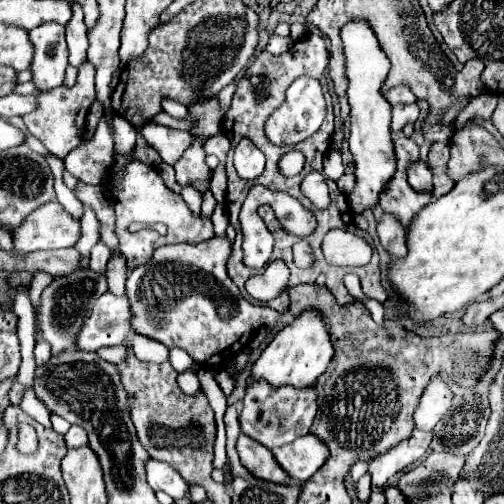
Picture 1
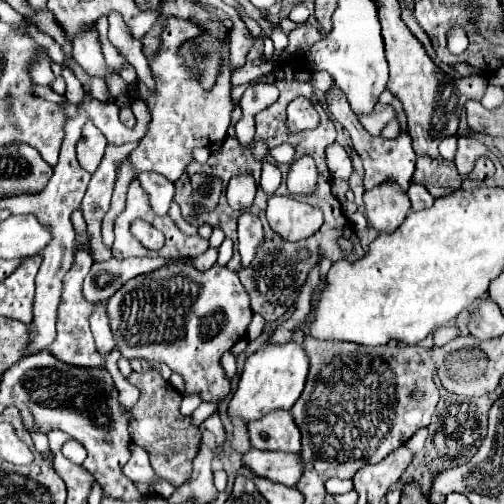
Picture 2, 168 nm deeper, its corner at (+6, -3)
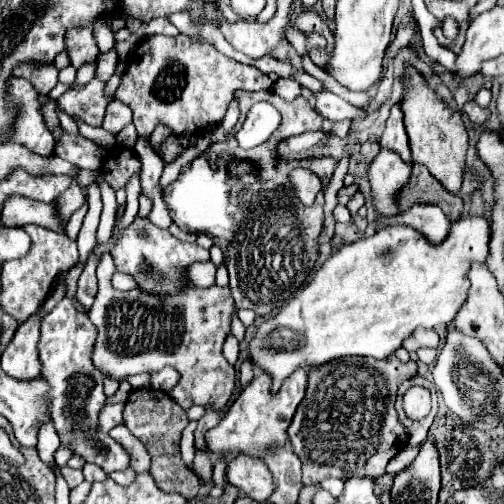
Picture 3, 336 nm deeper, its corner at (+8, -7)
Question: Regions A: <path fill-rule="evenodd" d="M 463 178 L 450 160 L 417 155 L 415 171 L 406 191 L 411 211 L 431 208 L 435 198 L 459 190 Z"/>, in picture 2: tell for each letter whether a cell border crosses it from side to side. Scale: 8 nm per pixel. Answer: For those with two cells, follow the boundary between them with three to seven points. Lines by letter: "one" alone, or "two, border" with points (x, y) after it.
A: two, border (411, 182), (421, 183), (434, 198)

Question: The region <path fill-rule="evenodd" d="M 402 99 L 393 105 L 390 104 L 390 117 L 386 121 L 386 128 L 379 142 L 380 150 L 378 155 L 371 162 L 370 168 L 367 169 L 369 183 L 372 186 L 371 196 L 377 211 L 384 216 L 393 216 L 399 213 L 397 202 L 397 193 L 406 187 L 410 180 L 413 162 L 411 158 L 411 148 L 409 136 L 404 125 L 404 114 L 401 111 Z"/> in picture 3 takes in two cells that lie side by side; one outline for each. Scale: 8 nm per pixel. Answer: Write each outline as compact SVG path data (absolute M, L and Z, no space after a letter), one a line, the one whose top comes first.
M402 99L393 105L390 104L390 117L386 121L386 128L379 142L380 147L391 148L402 159L413 164L409 136L404 125L404 114L401 111Z
M380 147L379 152L374 161L371 162L370 168L366 171L370 179L369 183L372 186L371 196L377 211L386 217L394 217L395 214L399 213L397 193L400 193L402 188L407 186L413 164L406 162L396 151L392 151L391 148Z

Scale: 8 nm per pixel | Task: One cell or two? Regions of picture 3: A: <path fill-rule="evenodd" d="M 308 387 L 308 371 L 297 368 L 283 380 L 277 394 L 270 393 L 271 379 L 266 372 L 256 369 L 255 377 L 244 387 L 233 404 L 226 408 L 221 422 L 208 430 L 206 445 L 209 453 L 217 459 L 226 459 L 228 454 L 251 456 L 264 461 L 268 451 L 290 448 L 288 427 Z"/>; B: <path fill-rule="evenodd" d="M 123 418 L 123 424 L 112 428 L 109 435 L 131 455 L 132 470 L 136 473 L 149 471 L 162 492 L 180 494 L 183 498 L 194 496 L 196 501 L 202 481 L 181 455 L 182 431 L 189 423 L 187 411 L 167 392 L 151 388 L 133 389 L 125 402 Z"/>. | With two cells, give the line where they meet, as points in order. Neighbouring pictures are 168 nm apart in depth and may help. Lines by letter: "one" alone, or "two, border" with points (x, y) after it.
A: one
B: two, border (123, 422), (130, 433), (147, 451), (150, 460), (149, 470)

